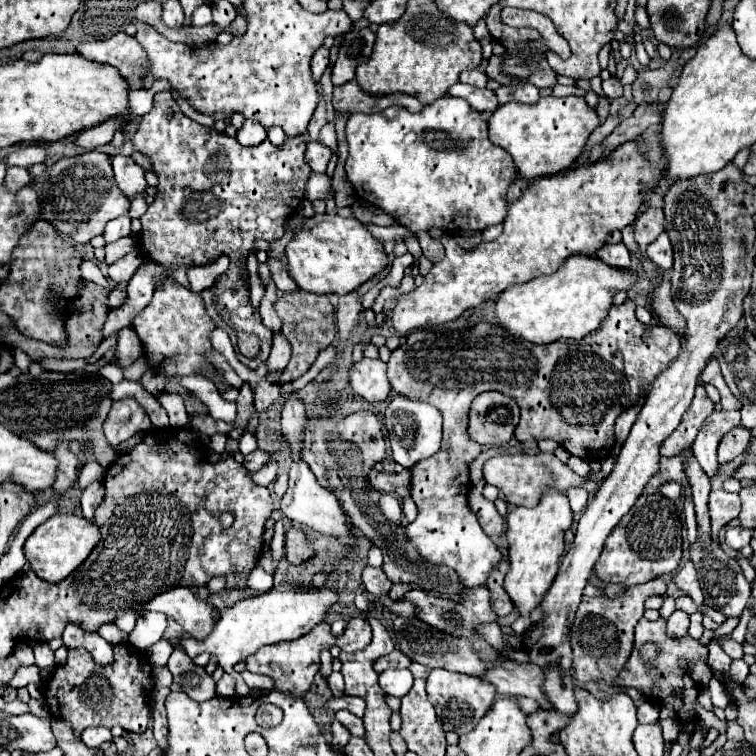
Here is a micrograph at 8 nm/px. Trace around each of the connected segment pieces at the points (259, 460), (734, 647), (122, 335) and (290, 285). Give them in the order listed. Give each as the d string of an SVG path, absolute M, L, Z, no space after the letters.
M255 450L255 452L251 452L251 454L245 456L243 466L245 466L249 472L257 472L257 470L261 470L269 460L271 460L271 454L269 454L269 452L265 452L265 450Z
M729 639L729 640L722 640L719 642L722 649L728 656L734 660L734 659L741 659L744 656L743 646L736 642L735 640Z
M131 326L119 330L115 350L117 350L117 354L115 354L115 362L117 362L119 368L127 368L127 366L131 366L131 364L143 354L141 340L137 340L137 334L133 332Z
M269 256L269 260L267 260L267 264L269 264L269 268L271 268L271 276L273 276L273 282L275 282L275 286L279 288L279 290L293 290L293 288L297 288L297 284L291 280L291 276L285 272L285 268L283 268L283 260L277 260L277 258L273 258L273 256Z

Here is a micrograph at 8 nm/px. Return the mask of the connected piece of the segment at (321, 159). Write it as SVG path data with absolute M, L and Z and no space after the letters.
M309 142L307 144L305 160L313 172L325 172L329 158L331 158L331 150L325 144L321 144L321 142Z

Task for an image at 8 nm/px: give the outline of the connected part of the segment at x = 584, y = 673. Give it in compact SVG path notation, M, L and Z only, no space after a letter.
M655 578L645 584L637 584L627 588L615 598L609 596L599 596L599 598L583 598L575 622L571 626L571 648L573 648L573 666L575 666L575 676L579 684L595 682L595 680L605 680L613 684L613 678L621 668L625 666L631 648L633 648L633 628L635 624L643 618L643 602L647 596L663 596L665 594L665 580Z

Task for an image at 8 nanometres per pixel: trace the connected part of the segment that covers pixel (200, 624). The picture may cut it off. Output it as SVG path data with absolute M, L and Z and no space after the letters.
M171 588L171 592L153 598L145 610L163 612L181 624L181 628L195 640L203 640L217 620L217 610L205 600L199 600L189 588Z

